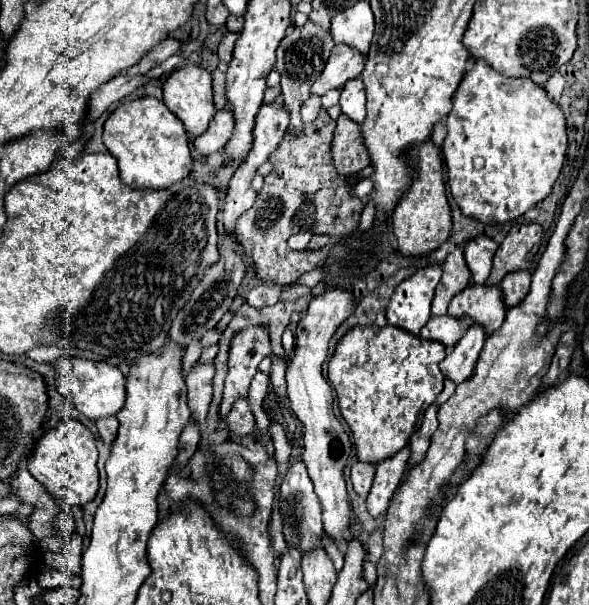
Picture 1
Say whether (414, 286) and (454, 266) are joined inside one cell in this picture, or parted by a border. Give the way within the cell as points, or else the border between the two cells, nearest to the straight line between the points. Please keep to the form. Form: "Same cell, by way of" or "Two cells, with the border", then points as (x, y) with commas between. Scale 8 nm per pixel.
Two cells, with the border (432, 316), (431, 307), (434, 299), (435, 289), (437, 288), (437, 285), (439, 284), (439, 281), (442, 277), (442, 264)

